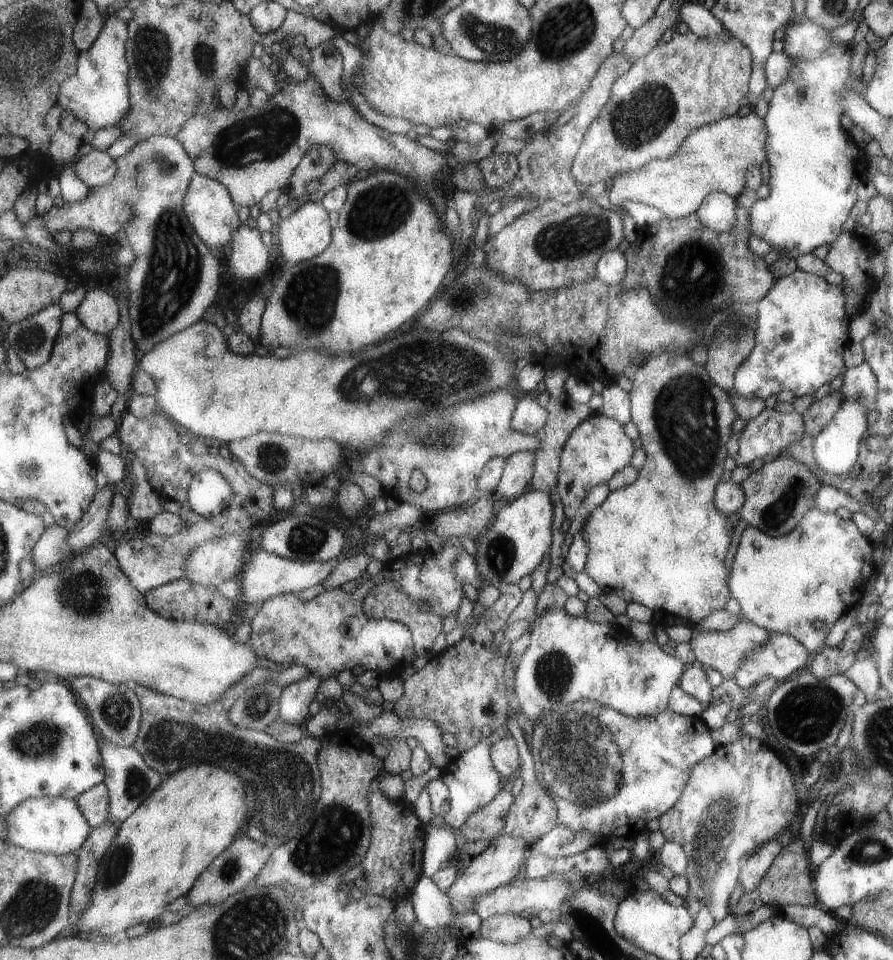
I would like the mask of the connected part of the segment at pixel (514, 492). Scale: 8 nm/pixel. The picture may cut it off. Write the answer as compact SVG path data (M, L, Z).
M521 451L511 455L506 462L506 469L496 491L509 500L522 497L527 490L530 490L535 464L536 454Z

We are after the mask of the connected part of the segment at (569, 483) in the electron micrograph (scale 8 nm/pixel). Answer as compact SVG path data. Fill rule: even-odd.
M594 412L584 420L571 435L562 452L557 492L565 517L571 520L581 510L589 492L597 484L607 484L616 472L629 465L633 454L635 454L633 439L625 434L625 428L618 420Z

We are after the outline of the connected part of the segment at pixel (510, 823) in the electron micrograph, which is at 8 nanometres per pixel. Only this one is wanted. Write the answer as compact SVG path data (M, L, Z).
M512 715L507 718L506 725L509 736L514 736L520 746L520 756L522 758L521 773L524 786L516 796L516 801L513 803L505 826L501 835L516 836L524 838L531 846L534 845L542 836L545 836L550 830L553 830L558 825L558 806L552 794L543 786L539 772L536 770L537 759L528 745L526 735L519 728L516 722L516 716Z

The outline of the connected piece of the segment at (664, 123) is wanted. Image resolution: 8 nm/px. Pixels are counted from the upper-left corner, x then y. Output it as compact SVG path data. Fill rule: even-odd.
M689 30L685 34L676 32L674 37L666 43L659 43L647 56L636 60L633 66L612 86L612 95L609 102L605 105L603 111L601 111L600 118L592 124L589 128L588 134L584 136L584 142L581 145L580 151L577 153L574 165L572 166L572 175L575 180L579 182L582 187L591 186L591 184L597 184L597 182L607 182L610 184L610 180L615 180L619 175L624 173L640 171L648 162L655 159L670 159L675 156L683 143L691 136L697 129L704 127L705 125L716 123L718 120L731 116L737 112L739 108L739 100L748 94L748 80L749 70L752 70L752 57L748 48L733 35L729 33L721 33L716 37L700 37L693 31Z

